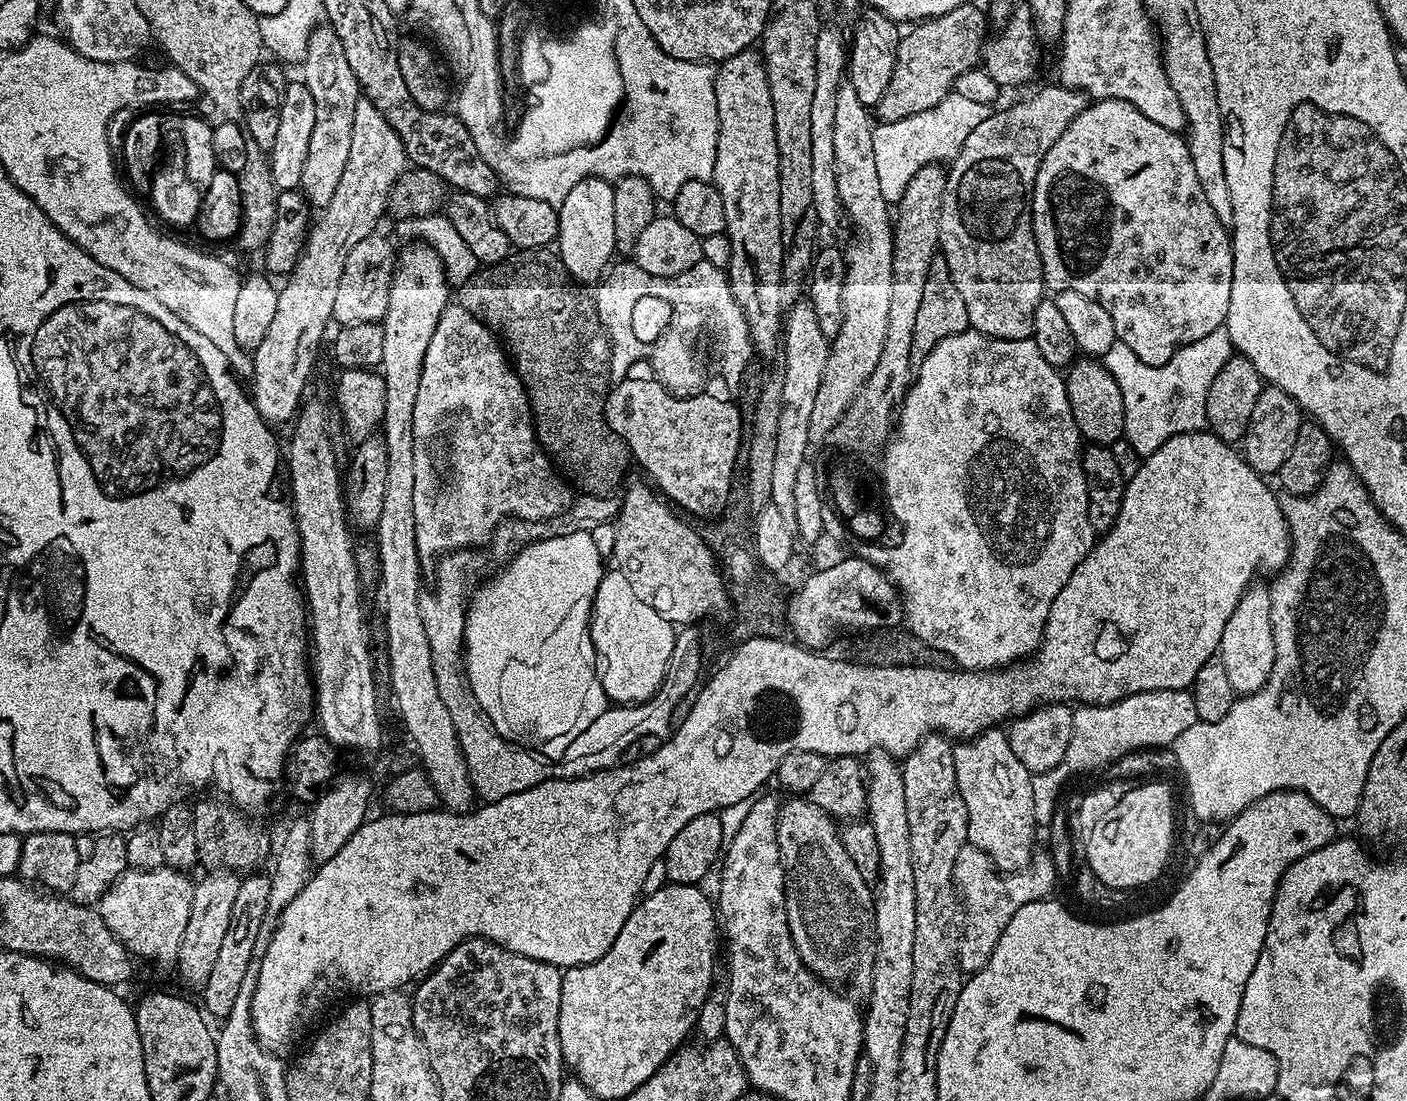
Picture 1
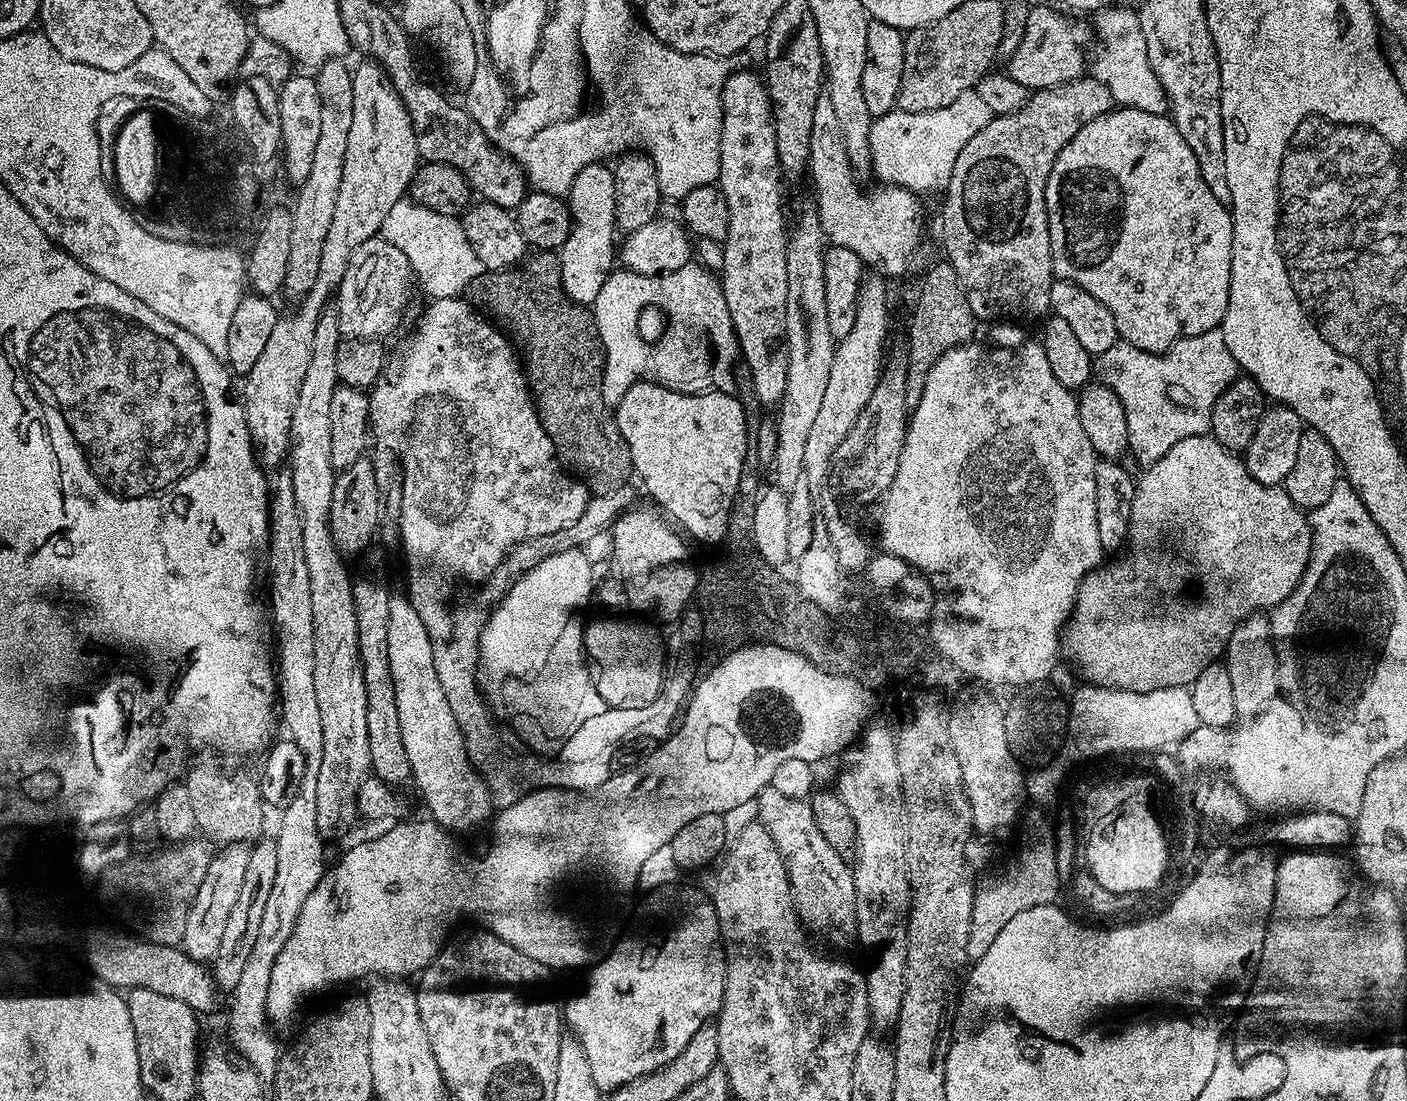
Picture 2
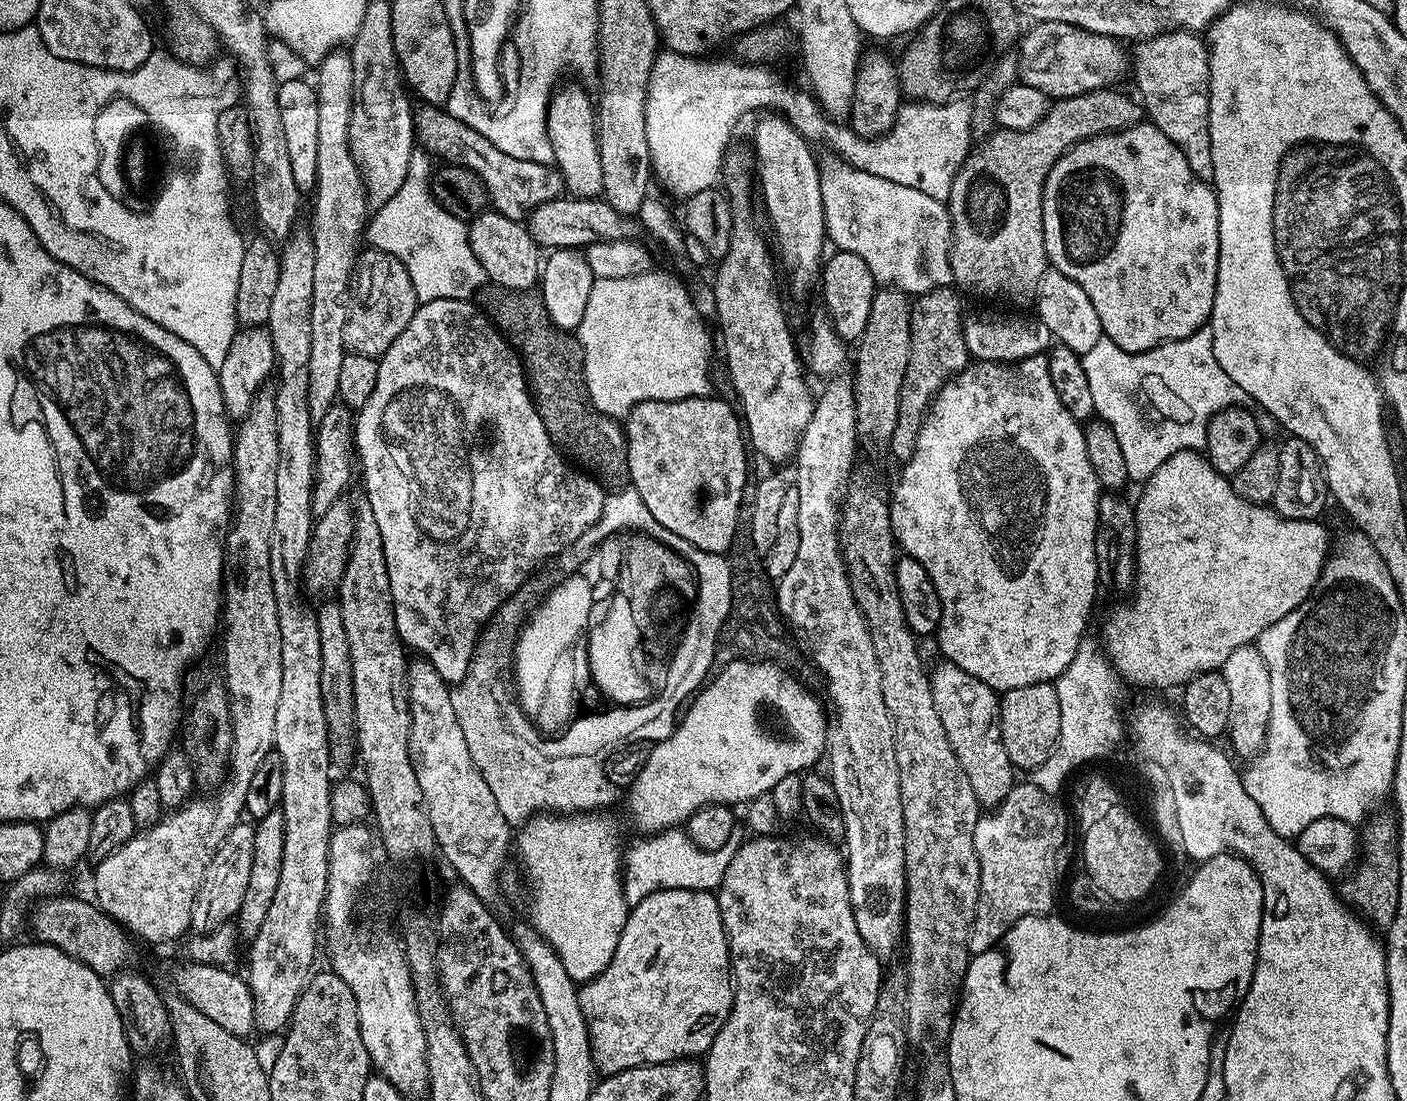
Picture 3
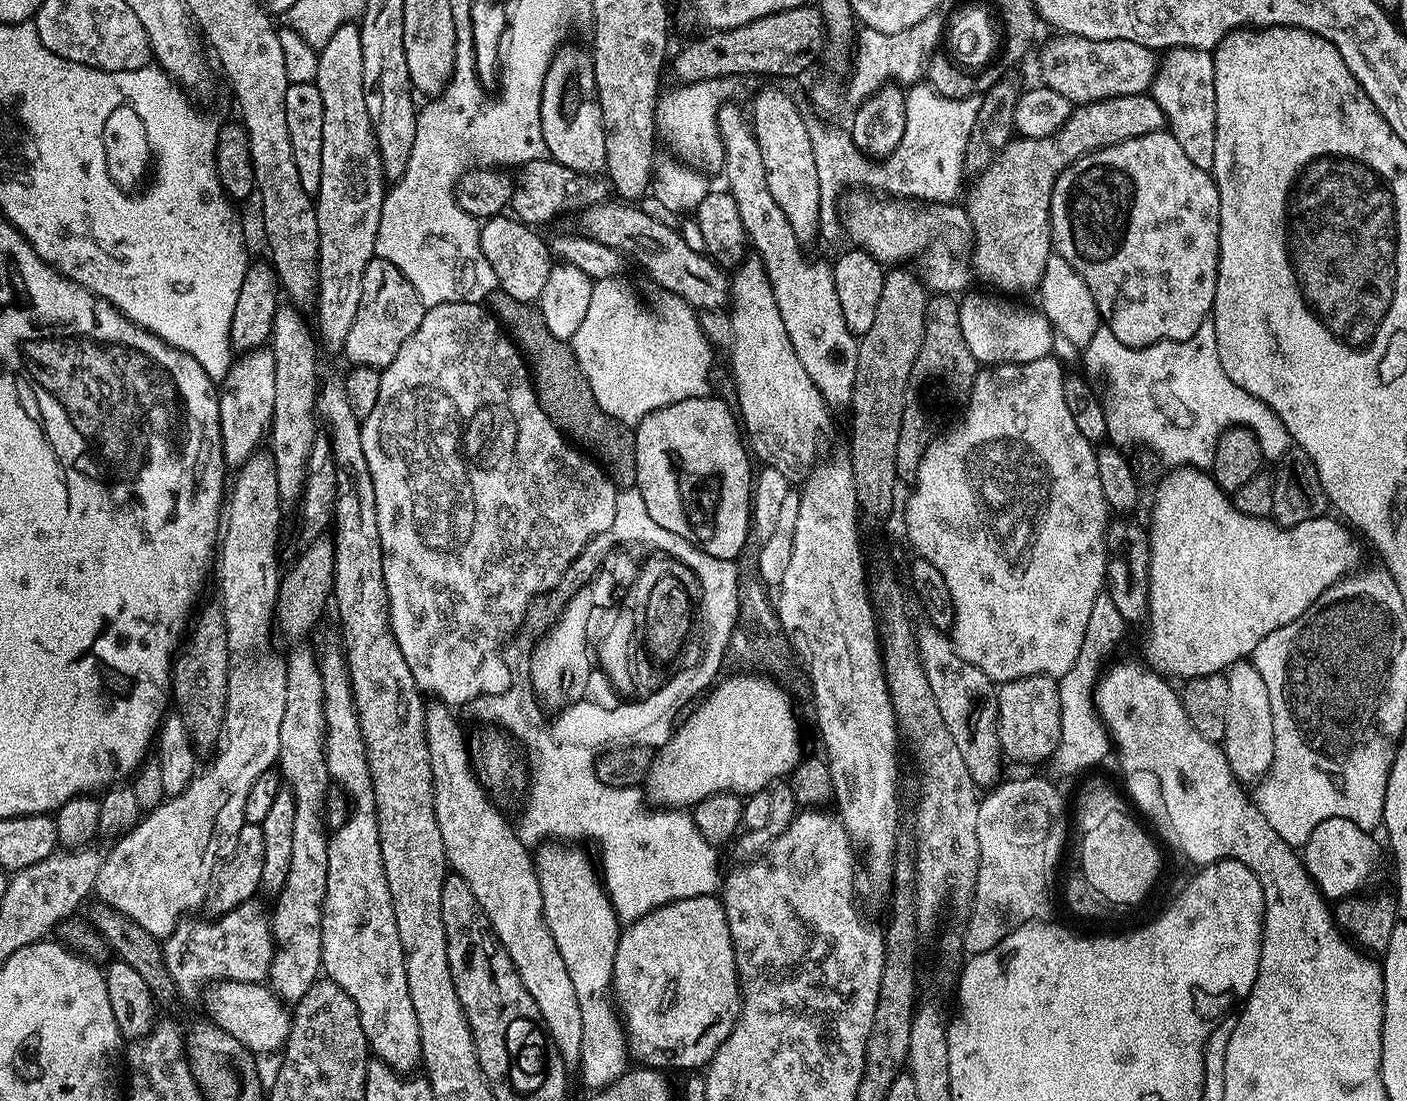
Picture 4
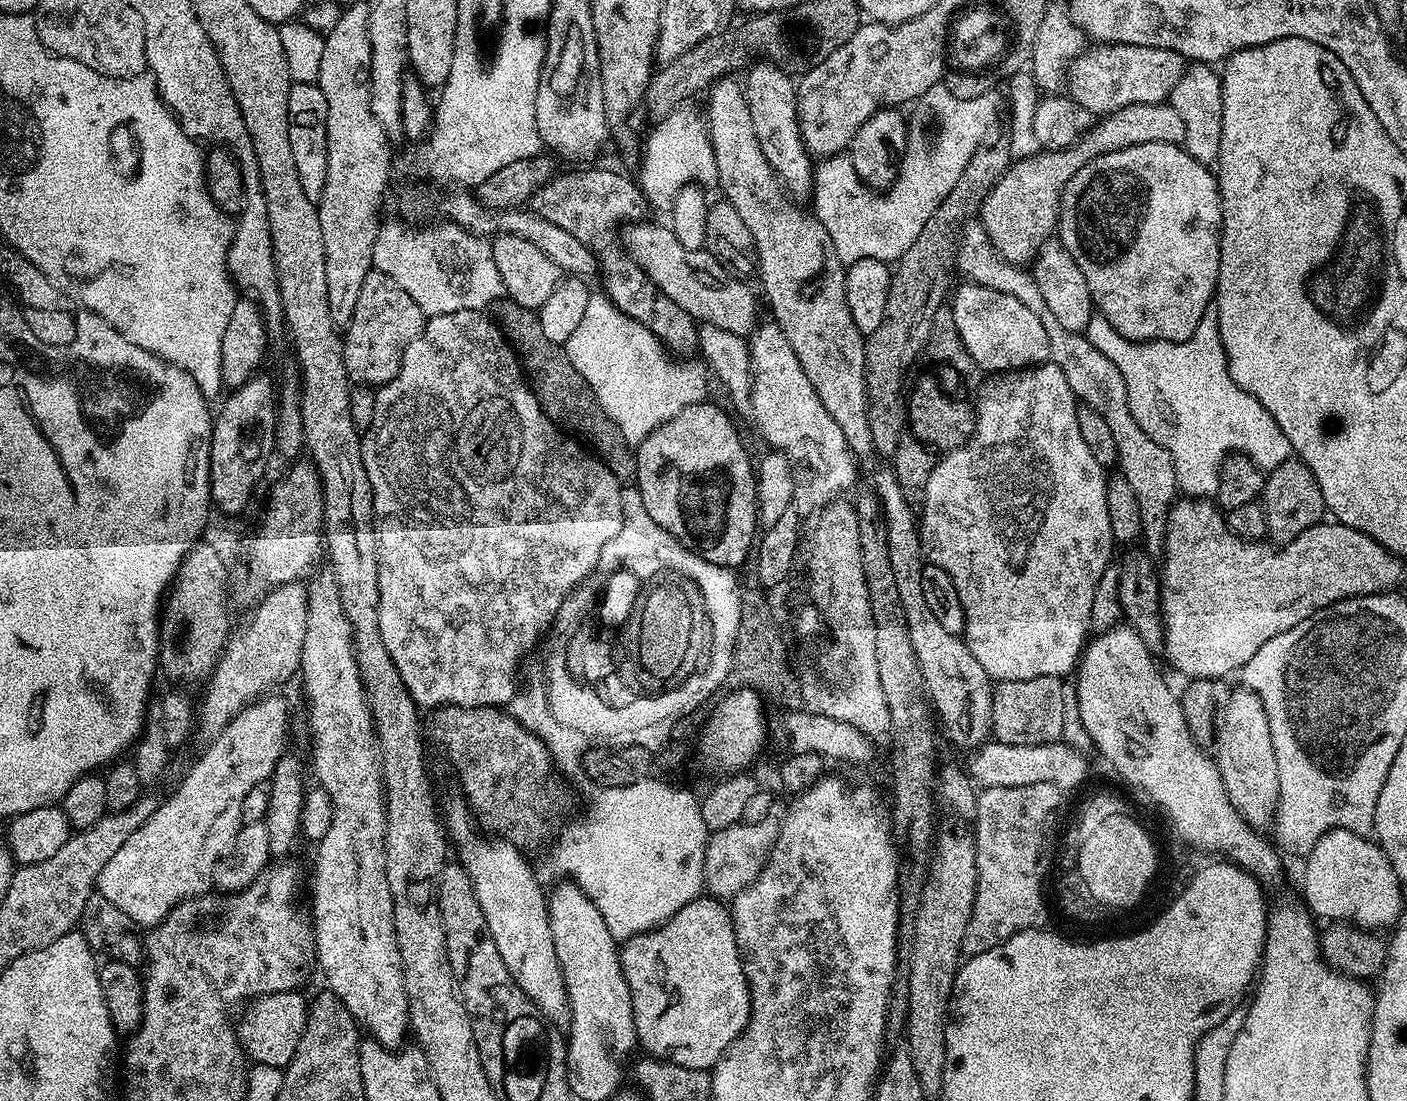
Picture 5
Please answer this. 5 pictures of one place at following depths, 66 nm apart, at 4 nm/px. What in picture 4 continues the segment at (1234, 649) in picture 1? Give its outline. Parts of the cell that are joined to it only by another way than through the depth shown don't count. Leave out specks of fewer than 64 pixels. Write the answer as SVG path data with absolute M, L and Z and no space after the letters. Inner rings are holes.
M1239 662L1226 672L1230 698L1226 706L1226 730L1222 747L1224 756L1236 779L1241 782L1257 781L1267 773L1274 754L1274 722L1270 710L1270 694L1262 674L1258 674L1255 663Z

